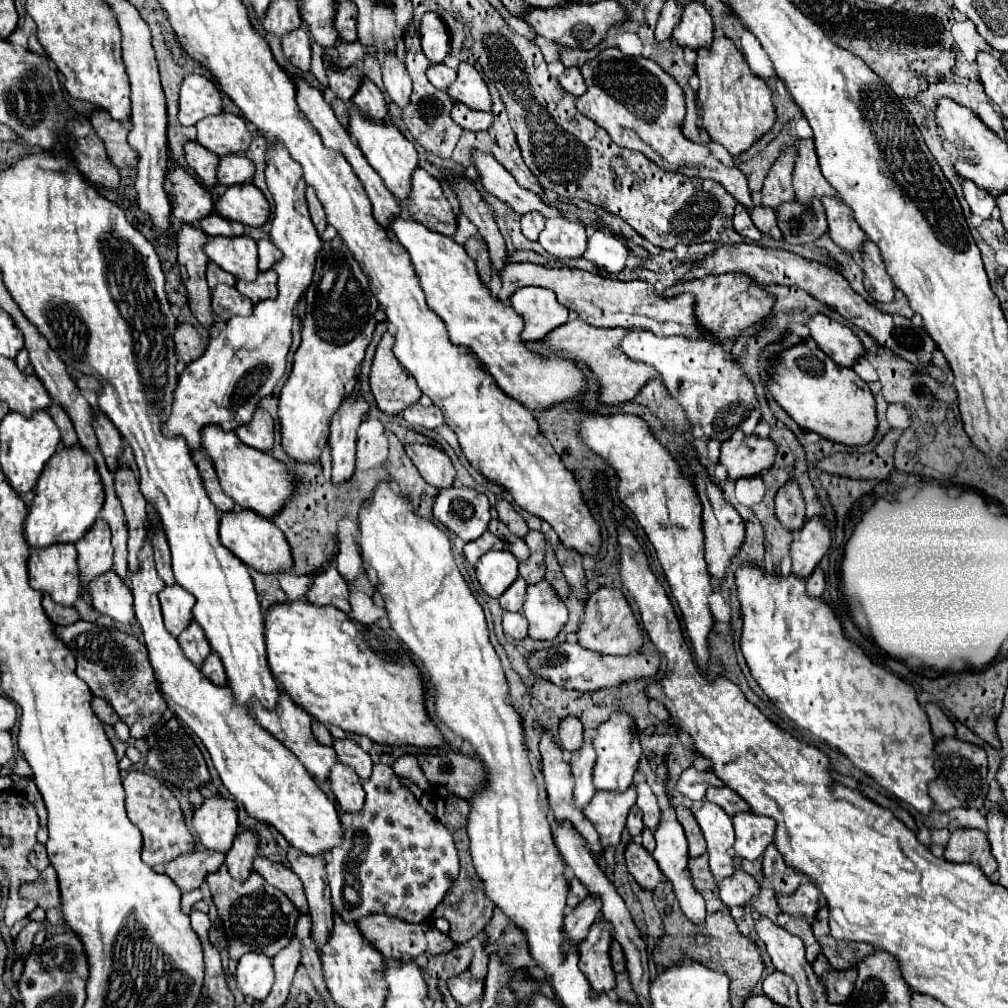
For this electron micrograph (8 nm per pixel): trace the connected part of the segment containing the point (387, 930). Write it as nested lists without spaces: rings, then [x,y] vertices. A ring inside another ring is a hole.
[[[381,913],[381,915],[363,917],[357,921],[357,925],[359,925],[361,933],[365,935],[365,939],[371,941],[371,945],[379,953],[383,953],[383,957],[387,957],[387,959],[419,959],[425,953],[439,955],[439,953],[447,953],[457,947],[457,943],[449,935],[441,933],[433,923],[407,923],[407,921]]]

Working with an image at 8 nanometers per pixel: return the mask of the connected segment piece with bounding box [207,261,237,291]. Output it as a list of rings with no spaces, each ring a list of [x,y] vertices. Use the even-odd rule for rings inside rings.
[[[209,263],[207,265],[207,281],[209,281],[209,289],[213,291],[219,283],[225,283],[225,285],[231,285],[231,287],[235,287],[235,277],[233,275],[229,275],[227,271],[223,271],[217,263]]]

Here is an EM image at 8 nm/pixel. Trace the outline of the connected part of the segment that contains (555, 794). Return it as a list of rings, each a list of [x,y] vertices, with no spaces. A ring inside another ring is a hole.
[[[543,735],[539,743],[539,751],[543,757],[543,777],[549,793],[549,805],[557,817],[557,821],[569,821],[583,839],[587,839],[591,853],[599,857],[601,853],[601,843],[599,843],[599,833],[587,821],[587,817],[575,807],[573,803],[573,775],[569,769],[569,761],[565,753],[555,745],[551,735]]]

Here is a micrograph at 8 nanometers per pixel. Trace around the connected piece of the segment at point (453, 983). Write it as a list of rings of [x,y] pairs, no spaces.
[[[479,953],[479,967],[473,963],[467,971],[447,979],[447,987],[459,1005],[467,1005],[483,997],[483,979],[487,973],[487,953]]]

